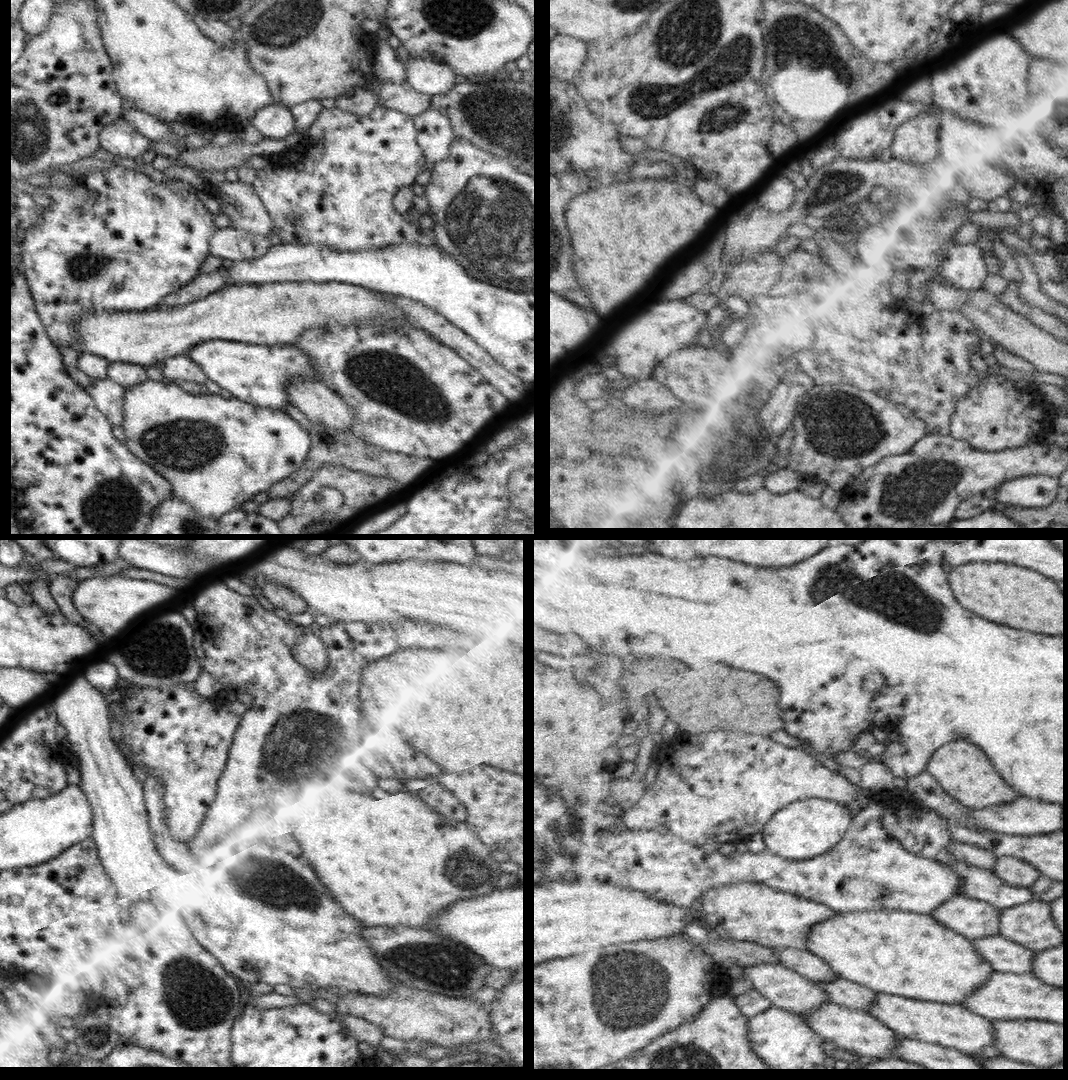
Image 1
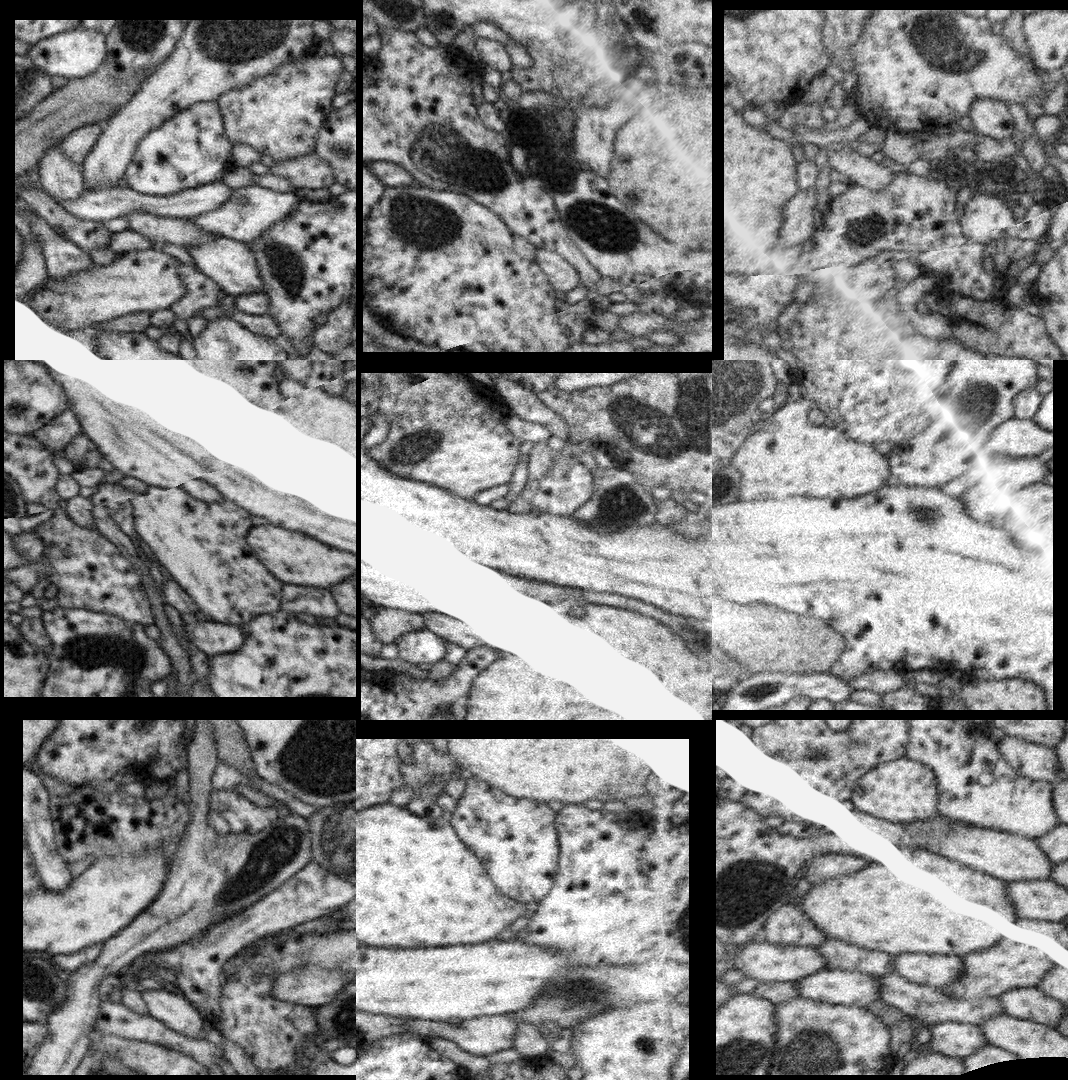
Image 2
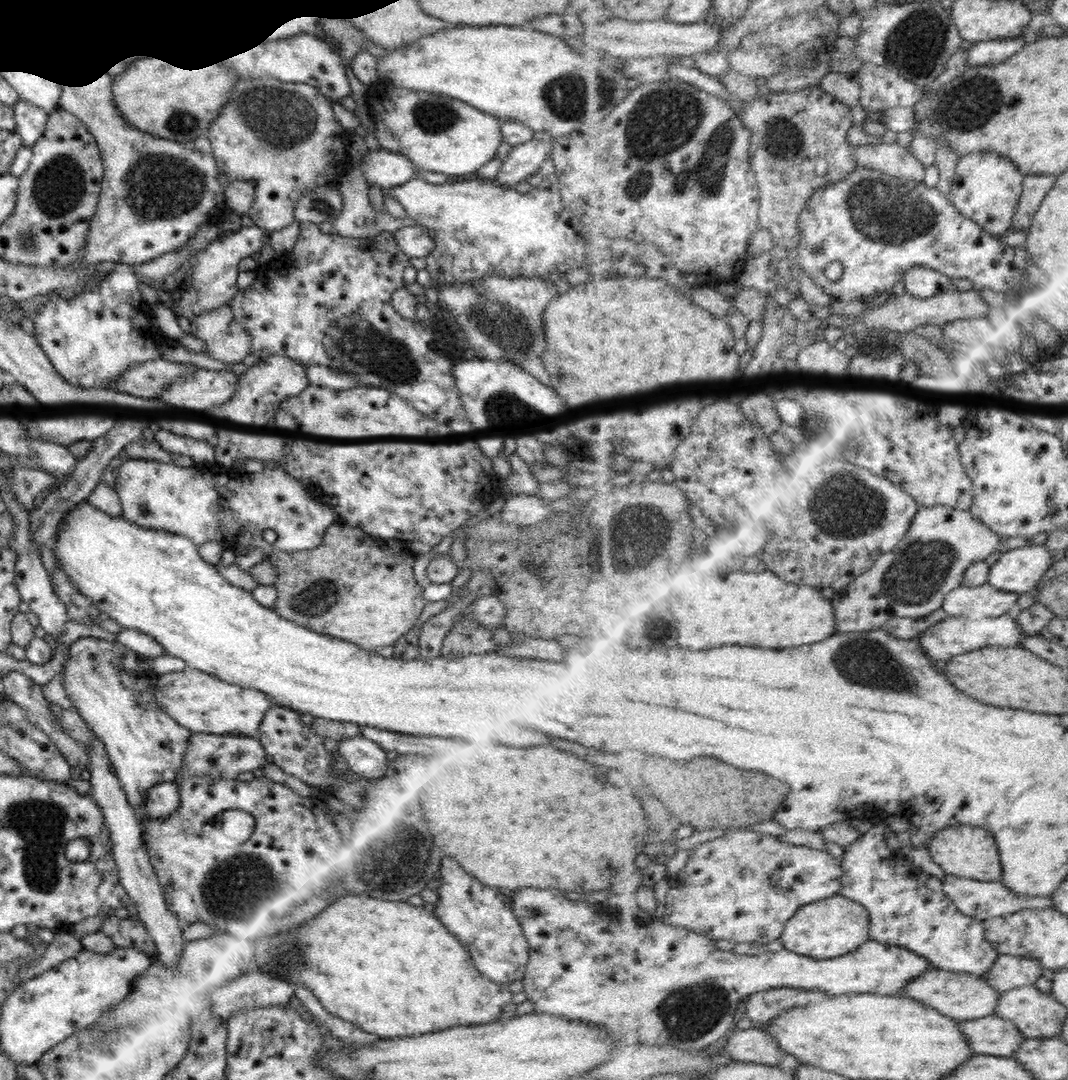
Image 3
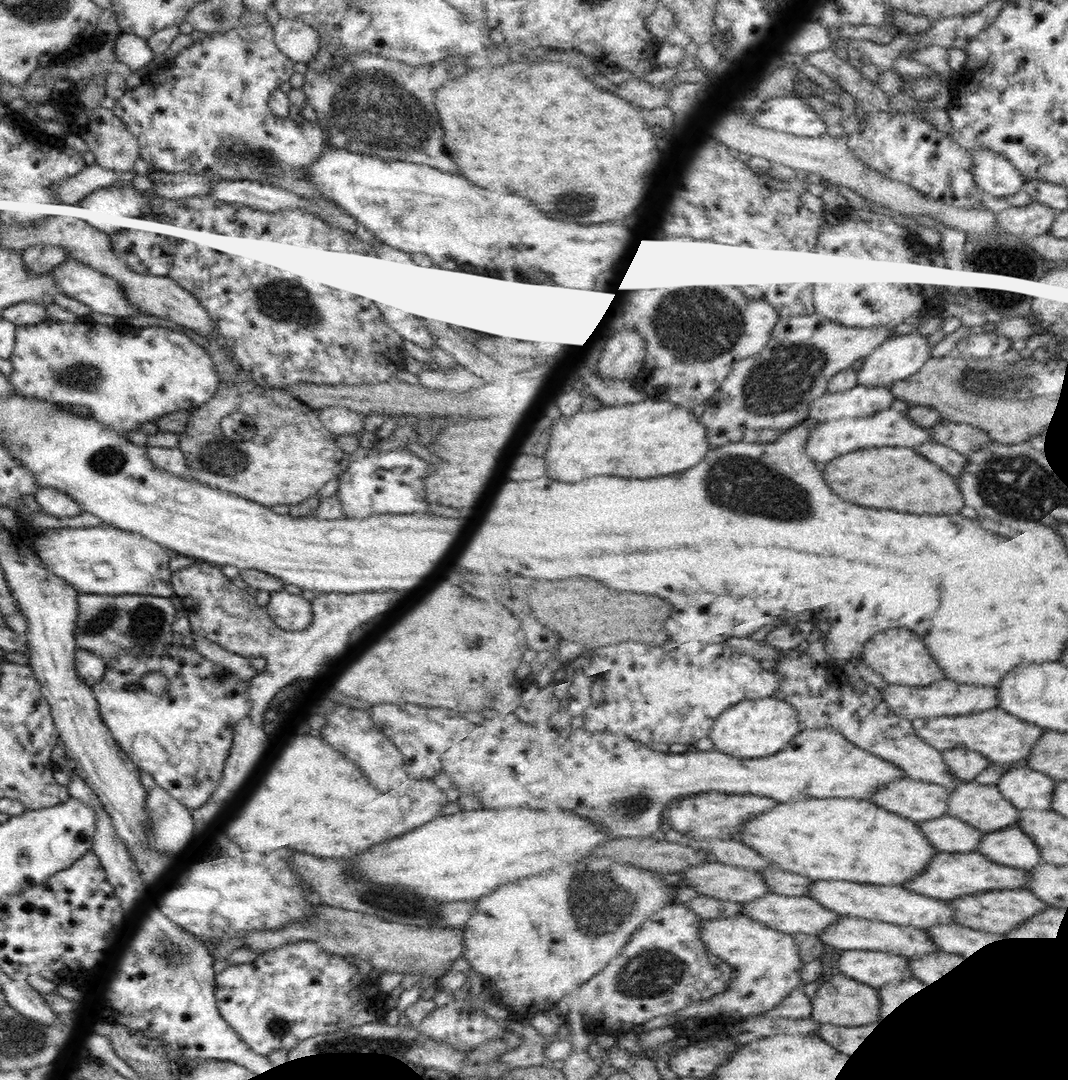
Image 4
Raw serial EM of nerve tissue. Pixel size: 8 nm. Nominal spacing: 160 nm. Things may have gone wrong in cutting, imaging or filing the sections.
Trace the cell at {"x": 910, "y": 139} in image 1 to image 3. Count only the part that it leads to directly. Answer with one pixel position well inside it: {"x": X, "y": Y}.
{"x": 923, "y": 282}

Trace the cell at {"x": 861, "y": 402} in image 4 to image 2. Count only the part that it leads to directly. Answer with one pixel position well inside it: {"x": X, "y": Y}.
{"x": 1021, "y": 438}

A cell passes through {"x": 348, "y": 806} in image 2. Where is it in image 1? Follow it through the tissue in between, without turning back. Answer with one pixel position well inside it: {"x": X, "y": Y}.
{"x": 381, "y": 852}

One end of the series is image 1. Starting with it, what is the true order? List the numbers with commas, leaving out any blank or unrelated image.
1, 4, 3, 2

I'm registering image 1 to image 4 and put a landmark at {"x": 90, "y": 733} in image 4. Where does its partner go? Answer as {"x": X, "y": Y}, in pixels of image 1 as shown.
{"x": 91, "y": 735}

